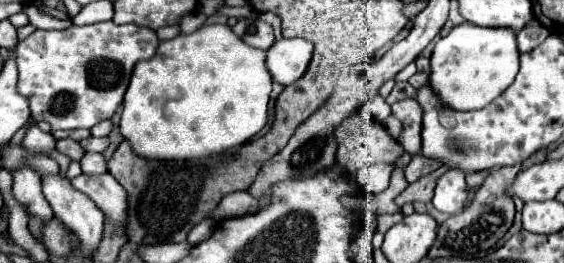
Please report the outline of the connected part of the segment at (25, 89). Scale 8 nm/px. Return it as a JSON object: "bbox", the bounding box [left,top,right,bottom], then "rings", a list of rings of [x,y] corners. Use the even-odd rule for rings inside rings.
{"bbox":[17,21,159,129],"rings":[[[113,21],[93,25],[71,25],[65,31],[41,31],[37,29],[27,39],[17,43],[17,69],[19,69],[19,93],[29,99],[31,115],[35,121],[47,121],[51,129],[91,129],[103,119],[111,119],[123,101],[129,77],[135,63],[151,59],[157,51],[159,39],[153,29],[139,25],[117,25]]]}

